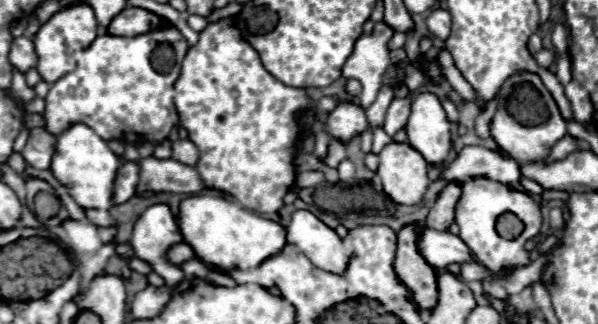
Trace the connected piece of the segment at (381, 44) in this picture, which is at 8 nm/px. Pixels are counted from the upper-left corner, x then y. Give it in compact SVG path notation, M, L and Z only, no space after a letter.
M383 21L374 26L370 36L362 34L354 46L352 56L344 64L342 77L357 79L362 84L362 94L366 94L366 106L376 100L382 86L382 74L390 66L386 42L392 38L394 30Z

